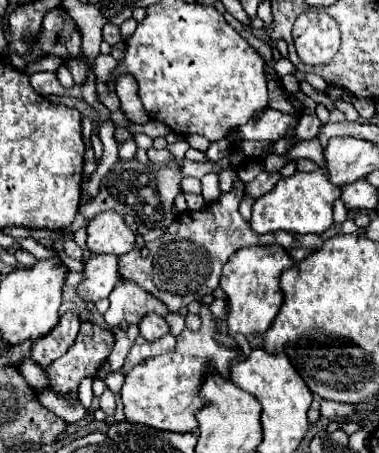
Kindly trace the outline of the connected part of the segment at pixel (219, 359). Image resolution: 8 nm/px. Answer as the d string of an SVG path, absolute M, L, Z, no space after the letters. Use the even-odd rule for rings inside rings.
M207 306L199 310L201 328L193 332L185 326L185 330L177 336L177 348L173 352L153 356L131 368L121 388L121 400L125 406L125 418L131 424L143 424L157 430L167 432L195 432L197 430L197 408L203 408L205 400L199 398L199 384L207 370L213 366L223 376L229 376L229 362L237 356L239 348L227 348L213 340L215 322Z

